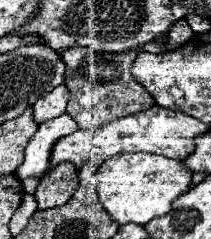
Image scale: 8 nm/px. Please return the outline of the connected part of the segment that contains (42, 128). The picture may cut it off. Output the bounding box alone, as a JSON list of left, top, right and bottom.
[16,114,78,180]

